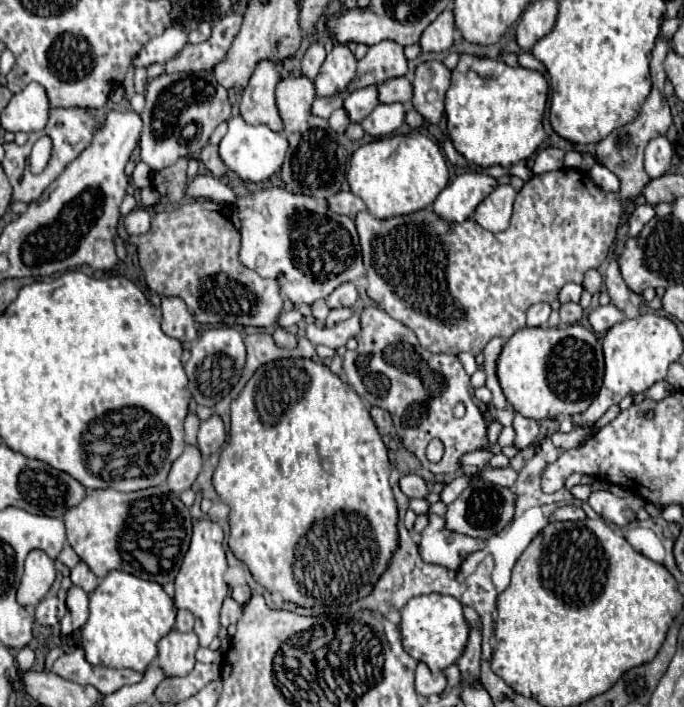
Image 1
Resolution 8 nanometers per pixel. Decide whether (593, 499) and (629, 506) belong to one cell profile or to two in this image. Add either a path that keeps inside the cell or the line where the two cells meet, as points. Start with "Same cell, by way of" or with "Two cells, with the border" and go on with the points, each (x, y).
Same cell, by way of (611, 498)

